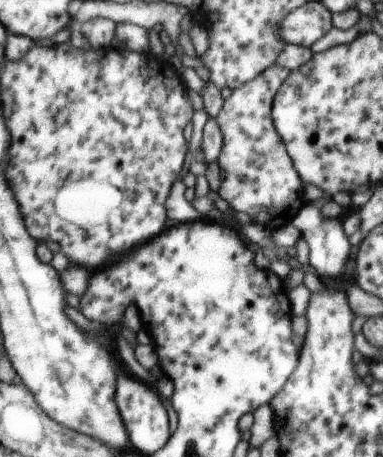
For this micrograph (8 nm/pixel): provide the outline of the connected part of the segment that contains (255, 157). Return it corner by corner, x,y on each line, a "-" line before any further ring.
277,64
257,78
235,89
219,113
224,145
218,158
221,167
221,196
237,212
245,212
265,228
281,228
308,204
305,186
288,148
273,120
272,108
283,82
291,70

